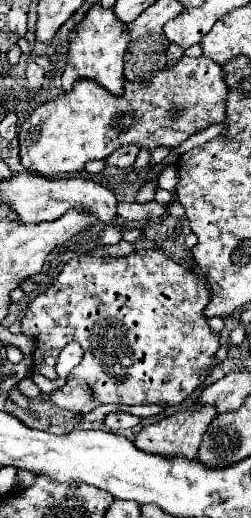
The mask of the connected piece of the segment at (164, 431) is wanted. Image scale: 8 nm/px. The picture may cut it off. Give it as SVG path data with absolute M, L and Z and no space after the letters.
M203 404L203 406L197 406L195 410L187 408L179 414L173 414L173 416L167 416L163 420L159 420L155 424L143 426L141 432L135 436L135 446L139 446L139 450L143 450L143 452L157 452L157 454L163 454L163 456L183 454L185 458L197 458L201 438L203 438L207 426L215 420L215 416L217 416L217 406Z

